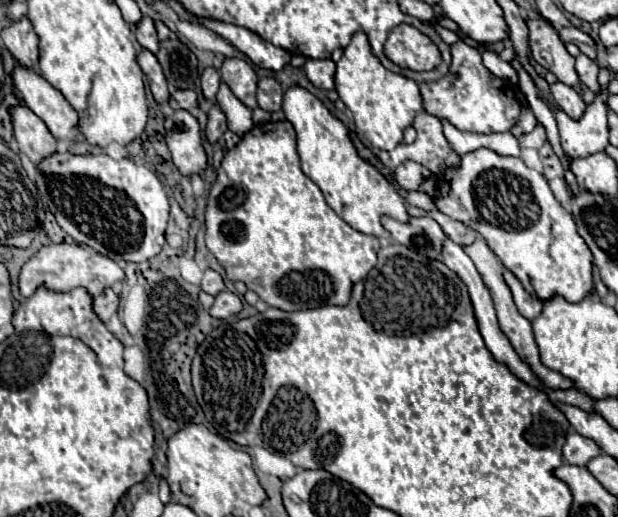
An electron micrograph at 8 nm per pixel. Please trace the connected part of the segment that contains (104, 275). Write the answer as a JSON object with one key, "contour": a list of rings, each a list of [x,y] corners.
{"contour":[[[53,243],[41,247],[19,273],[19,293],[23,297],[31,297],[37,287],[47,287],[53,291],[71,291],[75,287],[85,287],[93,297],[101,295],[105,287],[113,287],[119,279],[123,279],[123,269],[109,257],[101,255],[91,247],[71,245],[71,243]]]}

